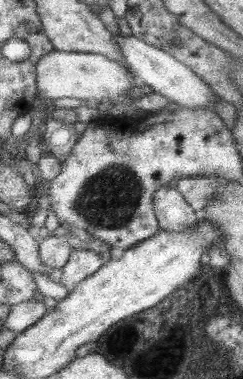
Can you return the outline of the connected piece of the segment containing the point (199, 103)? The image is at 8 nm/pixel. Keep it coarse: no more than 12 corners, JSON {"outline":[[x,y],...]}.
{"outline":[[134,34],[115,38],[132,74],[180,107],[220,94],[192,67]]}

